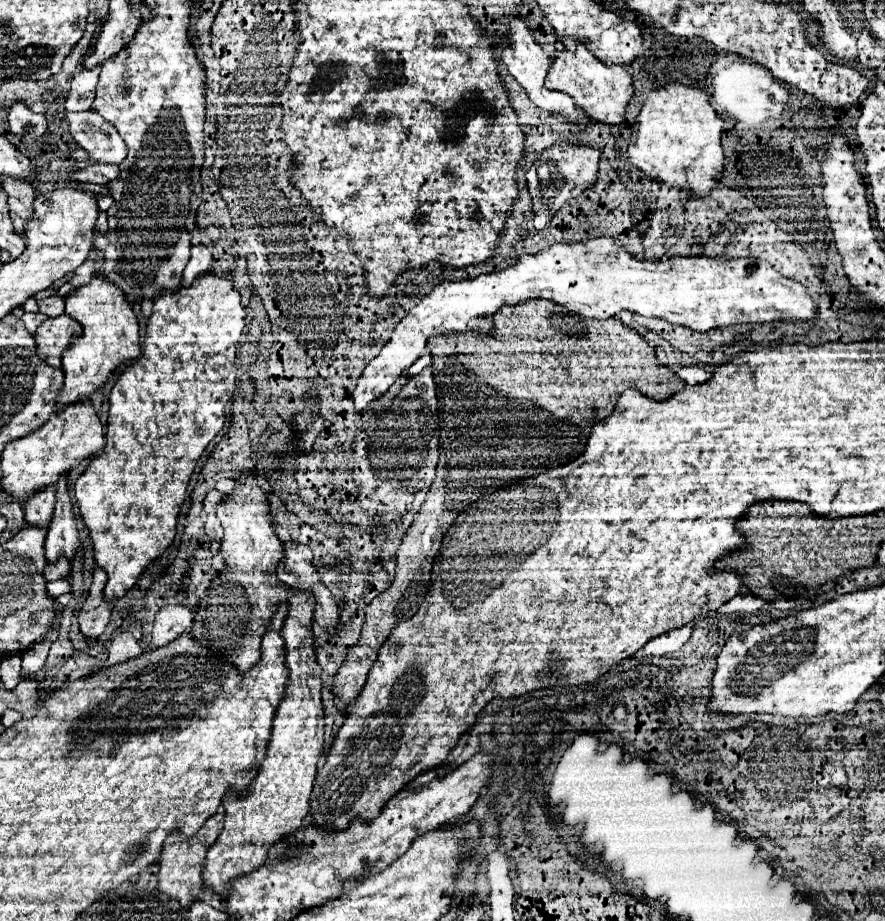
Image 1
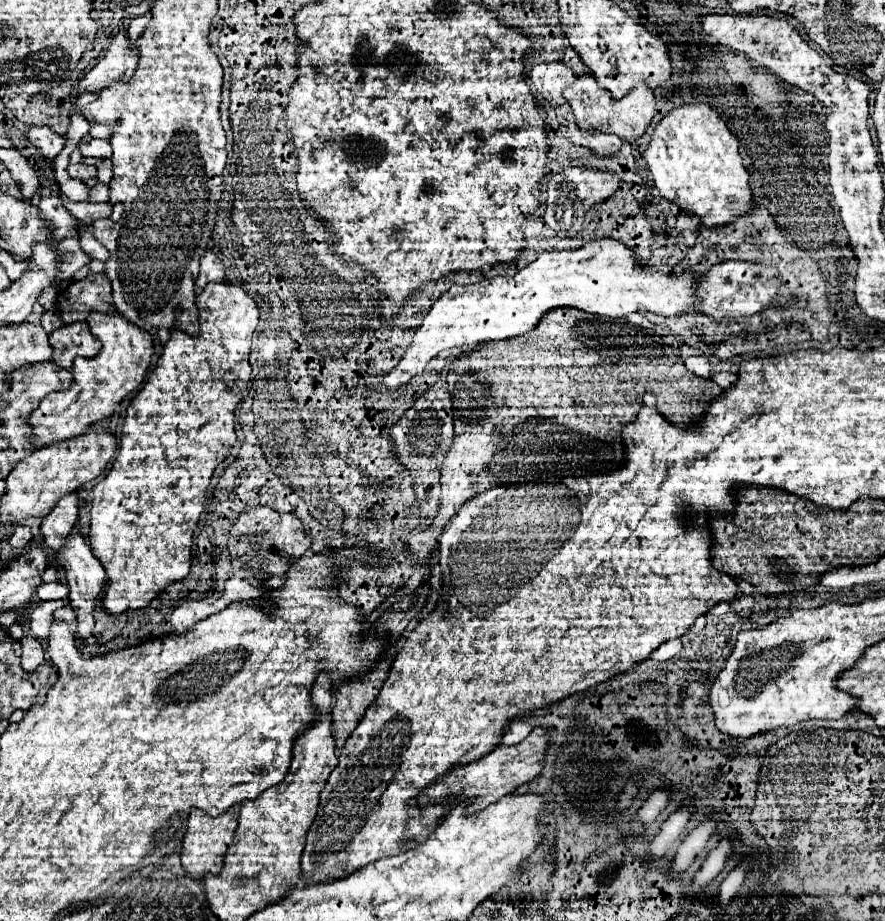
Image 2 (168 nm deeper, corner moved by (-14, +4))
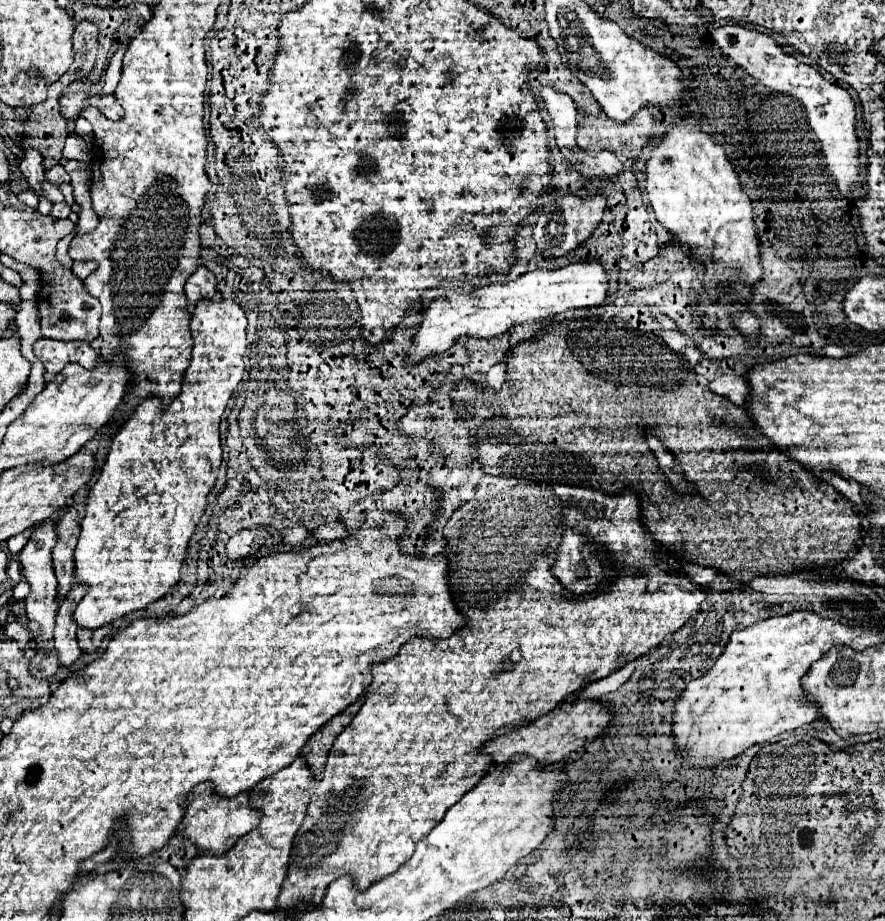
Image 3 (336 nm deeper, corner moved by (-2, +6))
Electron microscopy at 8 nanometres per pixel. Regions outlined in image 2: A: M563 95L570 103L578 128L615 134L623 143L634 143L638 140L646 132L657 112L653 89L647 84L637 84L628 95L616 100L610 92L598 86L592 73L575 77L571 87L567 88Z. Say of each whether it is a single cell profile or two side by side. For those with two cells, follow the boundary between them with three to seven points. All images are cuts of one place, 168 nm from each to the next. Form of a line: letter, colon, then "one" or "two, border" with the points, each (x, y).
A: one

